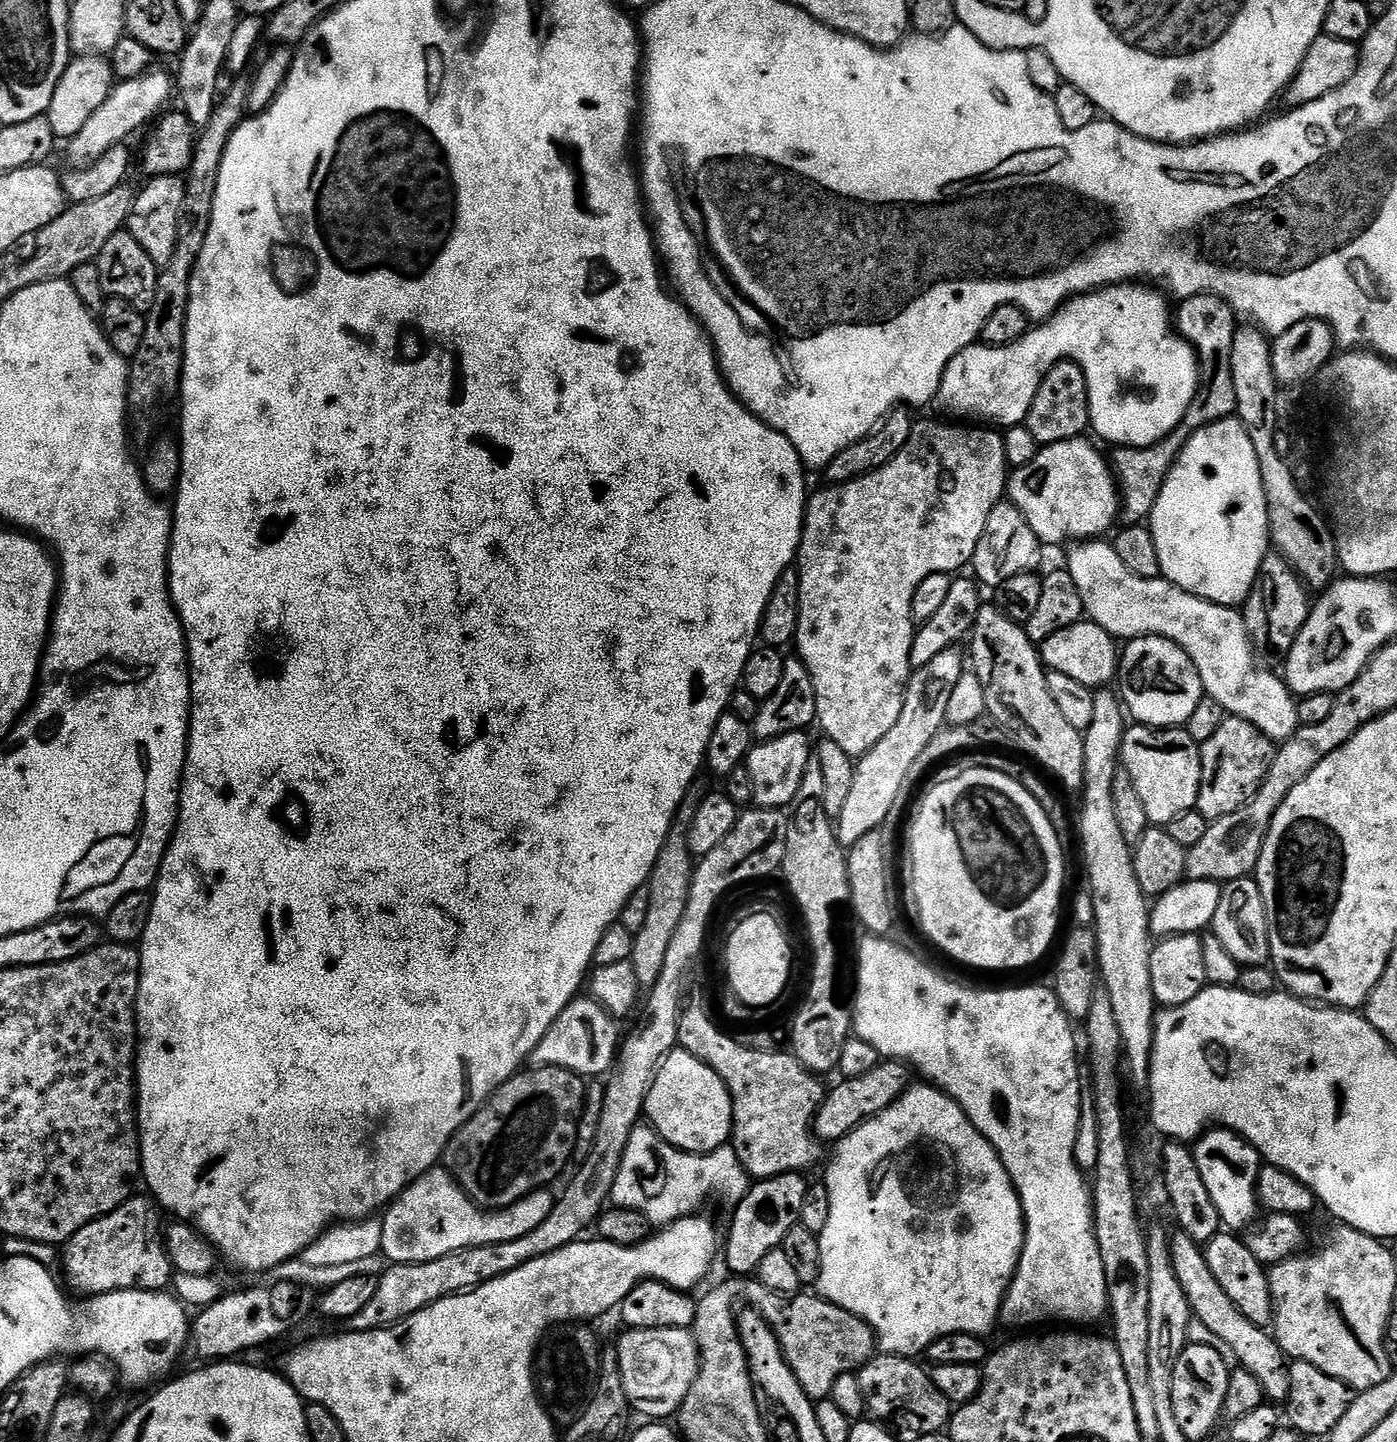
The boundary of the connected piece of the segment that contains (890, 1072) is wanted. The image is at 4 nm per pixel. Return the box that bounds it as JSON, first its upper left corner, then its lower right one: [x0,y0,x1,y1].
[814,1059,910,1142]

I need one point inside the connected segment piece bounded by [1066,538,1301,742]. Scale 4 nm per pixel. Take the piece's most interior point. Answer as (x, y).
(1215, 638)

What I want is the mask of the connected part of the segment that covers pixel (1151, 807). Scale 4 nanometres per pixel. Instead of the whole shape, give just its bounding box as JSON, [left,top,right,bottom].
[1122,726,1202,826]

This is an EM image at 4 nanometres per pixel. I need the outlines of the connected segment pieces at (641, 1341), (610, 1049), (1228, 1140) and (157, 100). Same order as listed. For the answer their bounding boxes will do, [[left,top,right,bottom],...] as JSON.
[[614,1328,700,1422],[530,994,622,1078],[1192,1126,1262,1230],[67,70,174,166]]

